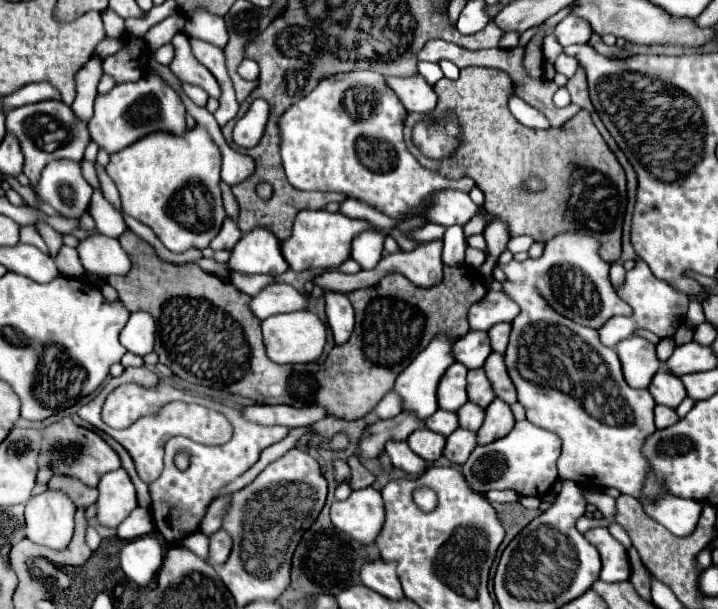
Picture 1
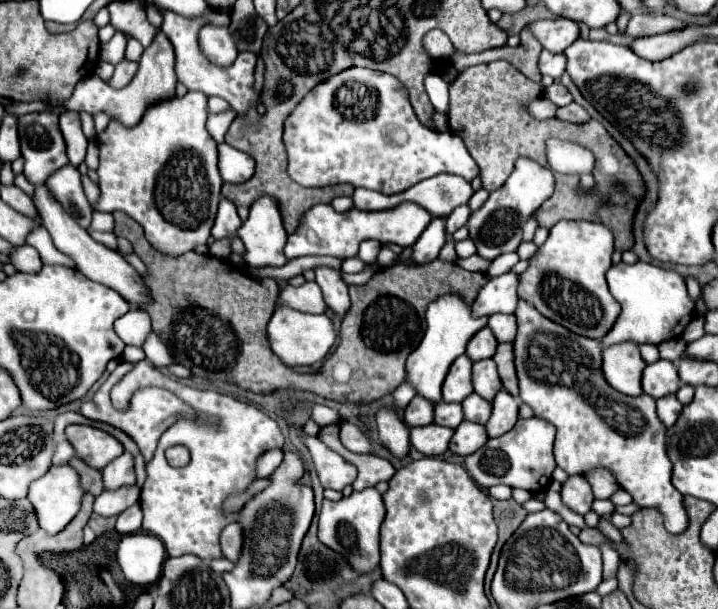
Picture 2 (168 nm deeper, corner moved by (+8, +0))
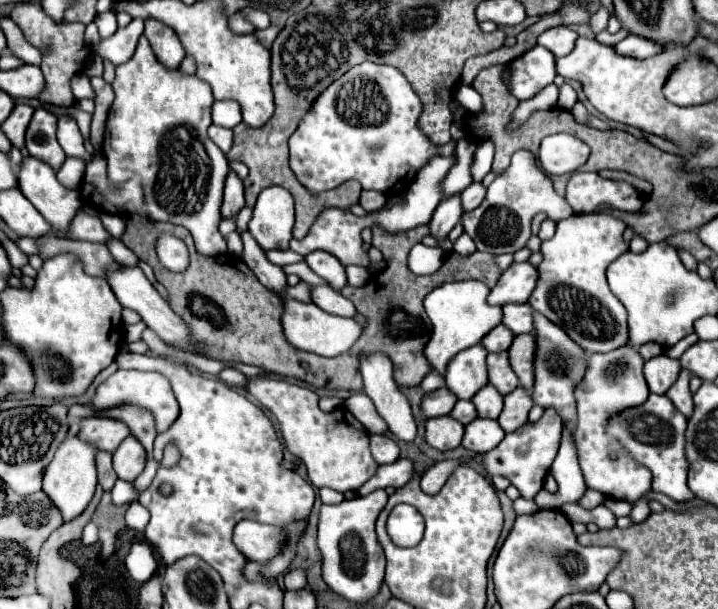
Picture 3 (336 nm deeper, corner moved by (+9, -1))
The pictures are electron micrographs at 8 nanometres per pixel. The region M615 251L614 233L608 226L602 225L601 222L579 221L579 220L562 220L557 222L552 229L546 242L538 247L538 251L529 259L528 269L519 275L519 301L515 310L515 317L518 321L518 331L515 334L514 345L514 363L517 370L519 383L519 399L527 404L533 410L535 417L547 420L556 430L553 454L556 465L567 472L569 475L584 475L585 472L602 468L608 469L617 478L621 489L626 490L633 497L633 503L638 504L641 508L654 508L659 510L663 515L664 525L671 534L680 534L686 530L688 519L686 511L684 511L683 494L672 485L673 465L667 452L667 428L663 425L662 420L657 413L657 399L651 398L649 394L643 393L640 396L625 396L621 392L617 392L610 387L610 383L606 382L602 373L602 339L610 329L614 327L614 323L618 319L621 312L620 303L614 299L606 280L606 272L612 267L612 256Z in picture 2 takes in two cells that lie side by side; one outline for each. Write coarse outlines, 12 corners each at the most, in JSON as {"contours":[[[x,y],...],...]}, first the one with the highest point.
{"contours":[[[562,220],[519,275],[519,299],[602,341],[621,312],[614,233]],[[519,299],[519,399],[556,465],[608,469],[686,530],[657,399],[602,373],[601,341]]]}

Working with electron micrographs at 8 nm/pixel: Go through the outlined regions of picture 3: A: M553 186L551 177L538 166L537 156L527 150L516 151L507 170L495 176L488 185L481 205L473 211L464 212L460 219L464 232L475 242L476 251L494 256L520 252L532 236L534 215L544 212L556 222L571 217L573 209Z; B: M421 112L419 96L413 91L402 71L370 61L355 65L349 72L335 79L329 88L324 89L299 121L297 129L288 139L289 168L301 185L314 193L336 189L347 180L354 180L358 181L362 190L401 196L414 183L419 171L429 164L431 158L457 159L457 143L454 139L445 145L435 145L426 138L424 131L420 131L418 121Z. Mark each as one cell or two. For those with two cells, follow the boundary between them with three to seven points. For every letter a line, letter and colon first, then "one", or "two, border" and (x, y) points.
A: one
B: one

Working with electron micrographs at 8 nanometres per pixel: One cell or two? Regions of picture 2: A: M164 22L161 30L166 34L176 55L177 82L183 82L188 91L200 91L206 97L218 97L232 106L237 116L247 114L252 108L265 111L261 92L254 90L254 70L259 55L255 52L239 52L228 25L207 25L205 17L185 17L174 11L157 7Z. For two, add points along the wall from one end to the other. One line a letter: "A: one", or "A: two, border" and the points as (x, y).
A: two, border (207, 25), (198, 32), (198, 45), (206, 56), (219, 65), (228, 65), (239, 52)

